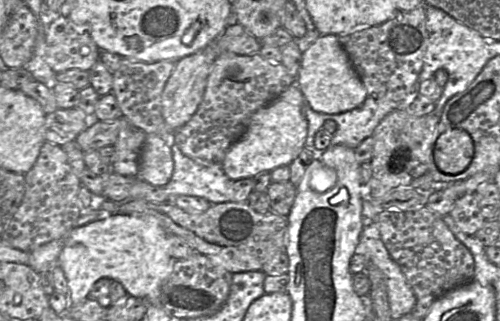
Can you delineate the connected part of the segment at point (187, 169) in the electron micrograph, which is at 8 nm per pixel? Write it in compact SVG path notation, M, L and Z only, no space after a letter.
M175 143L171 146L174 171L168 184L164 186L169 195L197 196L212 204L231 202L233 197L233 180L228 178L218 164L200 164L182 153Z

